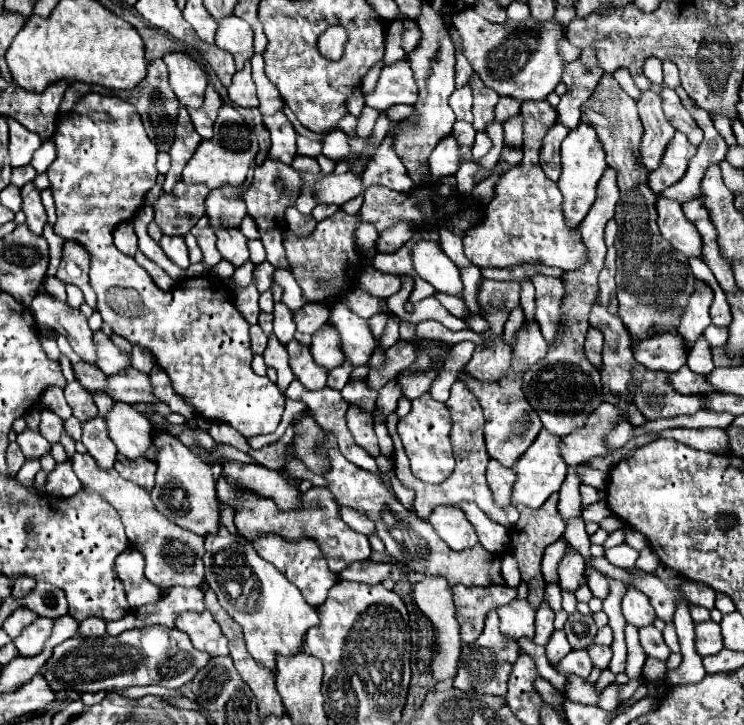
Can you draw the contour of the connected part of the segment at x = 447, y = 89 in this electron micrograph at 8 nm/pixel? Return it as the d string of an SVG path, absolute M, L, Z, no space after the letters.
M427 1L421 3L421 13L415 21L421 31L421 41L419 47L415 47L415 51L409 53L409 61L415 73L415 81L419 85L419 99L415 103L415 115L411 117L411 121L417 121L419 127L399 127L399 123L393 123L389 131L397 131L397 141L393 149L397 151L399 159L405 163L407 173L411 175L415 185L421 185L429 177L427 159L433 147L451 133L455 123L455 115L449 107L449 95L455 89L455 55L453 55L453 41L449 29L443 23L439 11L431 7L431 3Z

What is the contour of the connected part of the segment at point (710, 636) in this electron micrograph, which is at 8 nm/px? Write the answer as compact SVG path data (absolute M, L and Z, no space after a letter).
M715 621L697 623L695 625L695 647L701 657L717 653L721 647L725 647L719 623L715 623Z

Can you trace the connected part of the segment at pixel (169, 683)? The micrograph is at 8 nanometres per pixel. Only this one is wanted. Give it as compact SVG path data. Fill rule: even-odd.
M153 625L129 629L115 637L71 637L53 649L53 655L47 659L41 673L55 693L67 689L77 693L121 691L133 685L161 685L177 689L189 683L193 675L207 665L207 661L209 655L197 651L183 631Z

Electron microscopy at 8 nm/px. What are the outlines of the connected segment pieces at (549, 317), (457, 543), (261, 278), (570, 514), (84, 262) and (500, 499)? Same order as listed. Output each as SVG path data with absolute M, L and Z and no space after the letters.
M535 275L533 279L535 285L535 319L541 327L541 333L547 343L555 343L559 329L561 329L561 301L565 295L561 279L555 277L545 277L545 275Z
M449 505L435 507L429 517L429 523L437 531L437 535L455 551L477 545L475 529L459 507L449 507Z
M263 261L263 263L257 263L255 269L253 269L253 283L257 285L259 293L265 291L265 289L271 289L271 275L273 275L273 265L269 261Z
M569 467L569 473L567 473L567 479L565 483L561 485L561 491L559 491L559 515L565 523L569 523L571 519L579 517L581 515L581 509L583 509L583 503L581 503L581 493L579 493L579 477L575 475L573 467Z
M65 241L63 257L57 269L57 279L61 279L63 283L77 285L83 291L87 305L95 307L95 293L89 287L87 273L89 273L89 253L79 243Z
M495 459L489 461L487 465L487 483L493 491L493 497L495 497L495 503L499 507L505 507L505 505L511 505L511 493L513 493L513 483L515 483L515 477L517 473L513 469L505 469L501 463L497 463Z

